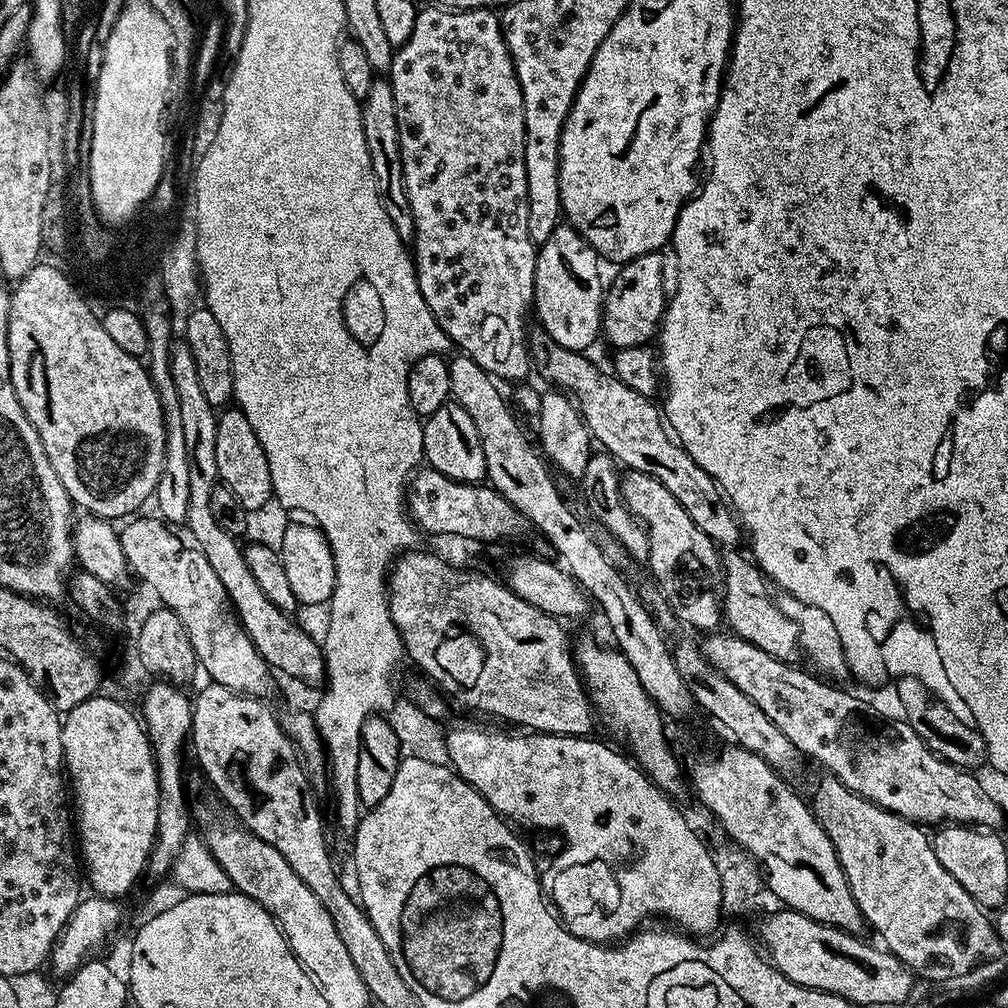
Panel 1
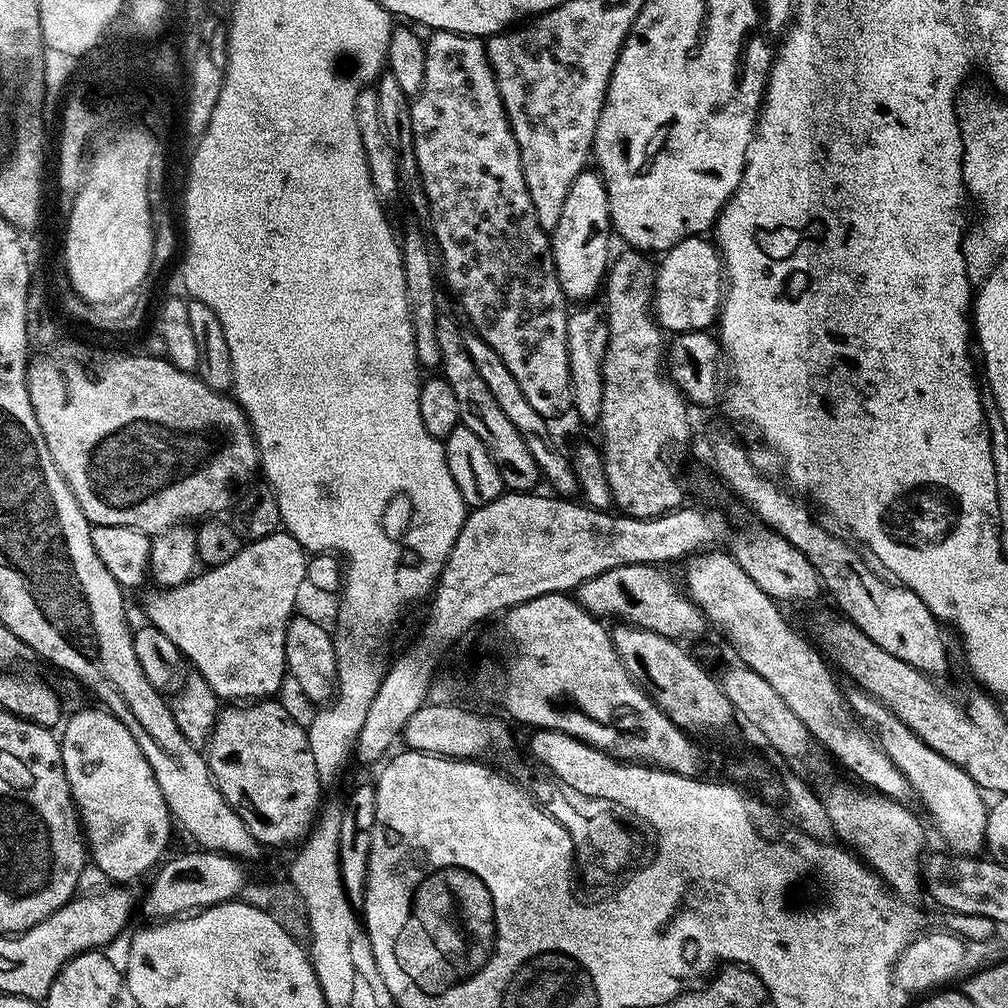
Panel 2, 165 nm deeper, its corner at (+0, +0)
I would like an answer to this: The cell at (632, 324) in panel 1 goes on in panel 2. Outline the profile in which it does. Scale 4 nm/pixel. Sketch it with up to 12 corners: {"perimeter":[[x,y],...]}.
{"perimeter":[[703,235],[659,257],[652,310],[665,333],[717,323],[720,249]]}

